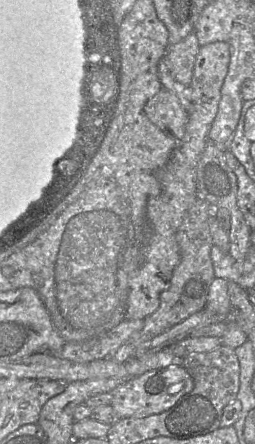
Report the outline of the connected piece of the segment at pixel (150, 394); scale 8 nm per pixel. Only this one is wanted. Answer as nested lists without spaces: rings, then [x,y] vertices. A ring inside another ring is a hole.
[[[170,365],[166,368],[151,370],[134,376],[117,386],[113,391],[111,406],[121,418],[143,418],[159,414],[171,408],[182,396],[194,388],[190,374],[182,365]]]

